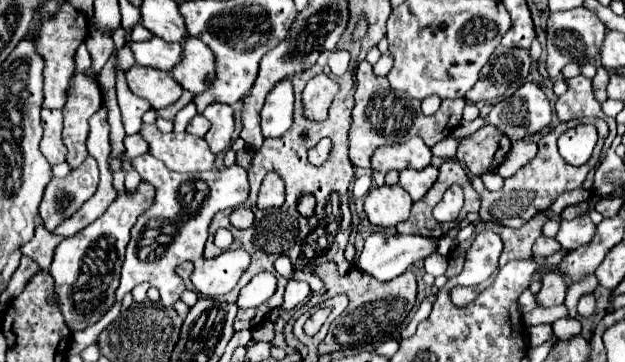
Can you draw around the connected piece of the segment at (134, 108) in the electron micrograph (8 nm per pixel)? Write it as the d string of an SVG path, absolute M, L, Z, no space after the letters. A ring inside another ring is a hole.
M116 72L116 90L118 90L118 104L122 110L122 124L126 134L136 134L142 126L142 114L150 108L150 104L144 98L138 98L130 92L126 86L124 72Z

